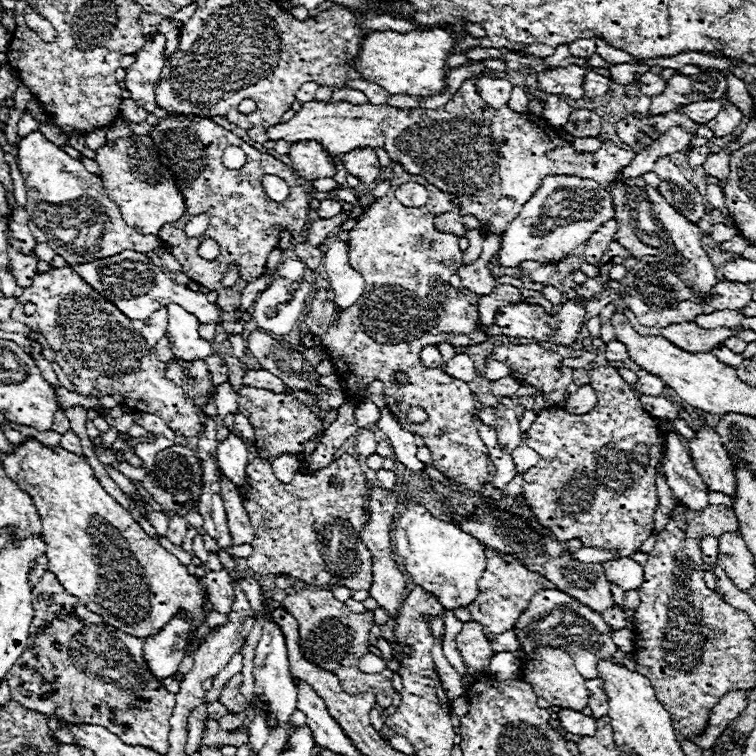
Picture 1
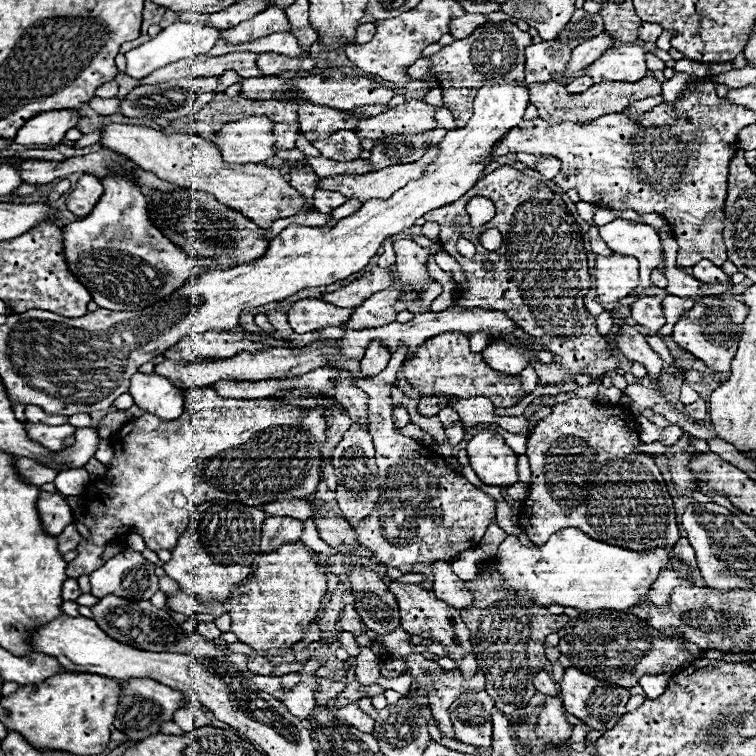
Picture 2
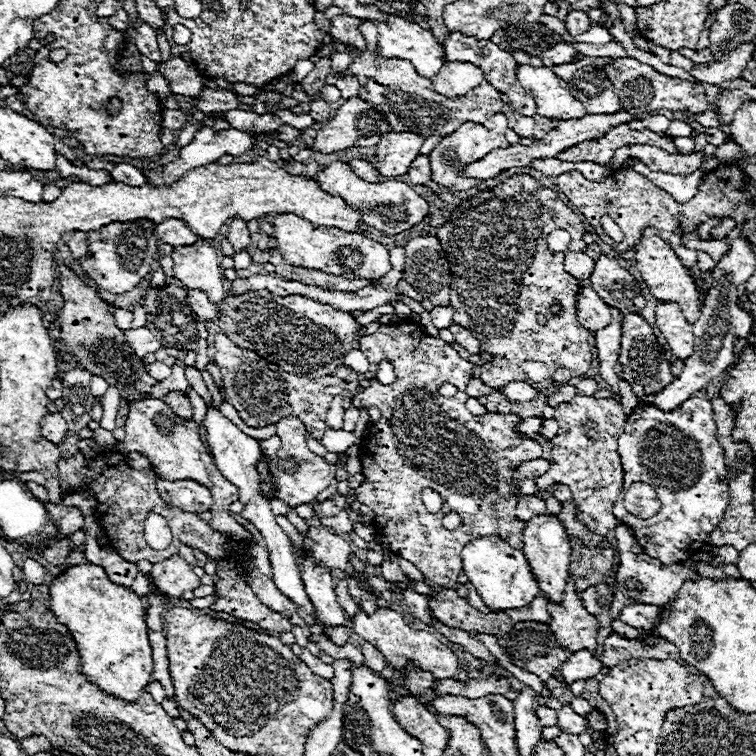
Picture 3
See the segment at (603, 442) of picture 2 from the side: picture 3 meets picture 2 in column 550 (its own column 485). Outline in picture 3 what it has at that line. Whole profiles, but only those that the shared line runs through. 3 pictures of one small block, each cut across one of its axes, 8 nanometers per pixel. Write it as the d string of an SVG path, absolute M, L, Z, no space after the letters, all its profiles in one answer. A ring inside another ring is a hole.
M402 320L402 322L396 324L396 326L380 326L380 330L378 330L376 334L372 334L372 336L362 336L362 338L360 338L360 350L364 352L364 356L366 356L368 362L370 362L370 374L372 374L372 378L368 380L370 386L364 388L364 392L356 398L356 402L364 400L364 406L366 406L366 408L368 408L368 406L376 406L378 410L382 410L382 420L376 424L376 430L374 430L374 438L376 438L376 444L378 444L378 446L370 446L370 452L360 452L364 482L354 490L354 496L356 496L356 500L358 500L360 504L366 504L366 506L370 506L370 508L374 510L374 514L376 514L376 518L374 518L374 528L378 530L376 534L384 538L384 542L388 544L388 548L390 548L396 556L402 556L404 560L412 562L412 564L414 564L428 580L432 580L436 586L454 588L454 586L458 584L456 578L462 574L462 560L460 555L462 546L466 546L466 542L478 538L480 534L502 534L502 538L506 538L512 546L518 546L518 548L524 546L524 544L522 544L522 532L524 532L524 528L526 528L526 522L520 520L520 518L516 516L518 498L516 498L516 488L510 484L510 480L512 480L512 472L514 472L522 462L542 458L542 446L540 446L536 440L526 438L526 436L522 436L520 432L516 432L516 426L522 422L522 418L520 418L518 414L512 414L512 416L502 416L502 414L498 414L498 412L486 412L486 414L482 414L482 416L470 414L470 412L464 408L464 402L466 402L466 398L468 398L466 392L464 392L464 388L466 388L466 384L470 382L470 378L472 378L472 364L470 364L468 360L464 360L464 358L462 358L454 348L450 348L444 340L424 336L422 328L420 328L414 320ZM382 360L390 360L390 362L394 364L396 382L390 384L390 386L380 384L380 382L376 380L376 376L374 376L374 374L376 374L376 368L378 368L378 364L380 364ZM442 382L452 382L452 384L458 388L458 392L454 394L454 398L444 398L444 396L436 394L436 388L438 388ZM422 488L432 488L432 490L436 490L436 492L442 496L444 506L440 508L438 514L432 514L432 512L426 510L426 506L424 506L424 502L422 502ZM448 512L460 514L462 524L460 524L456 530L446 530L446 528L442 526L442 518L444 518Z

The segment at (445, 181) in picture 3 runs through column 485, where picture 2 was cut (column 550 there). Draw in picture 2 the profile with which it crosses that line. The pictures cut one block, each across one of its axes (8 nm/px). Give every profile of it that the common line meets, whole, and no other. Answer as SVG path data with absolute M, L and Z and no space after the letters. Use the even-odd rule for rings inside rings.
M710 78L686 86L684 94L676 102L662 102L660 106L644 112L640 118L630 118L624 112L604 114L592 122L558 122L550 124L542 118L522 120L518 126L508 130L494 146L492 158L506 154L534 154L534 156L554 156L562 162L558 176L552 180L560 190L578 190L580 200L592 202L598 208L614 210L636 210L638 214L658 212L662 214L680 246L678 266L694 266L694 262L710 260L722 266L726 260L726 246L722 240L722 206L726 200L728 164L738 152L736 134L742 126L754 122L754 112L742 106L730 106L724 98L716 94L716 86Z

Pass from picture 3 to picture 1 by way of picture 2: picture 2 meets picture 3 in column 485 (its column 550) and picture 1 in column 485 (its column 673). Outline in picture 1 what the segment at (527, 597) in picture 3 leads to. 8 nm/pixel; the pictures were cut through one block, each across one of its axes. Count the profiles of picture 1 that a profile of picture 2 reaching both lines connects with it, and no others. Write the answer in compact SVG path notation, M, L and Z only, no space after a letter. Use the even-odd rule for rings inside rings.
M412 498L406 510L400 514L392 534L394 534L392 542L398 554L398 562L412 576L414 584L434 594L446 610L470 606L476 600L478 578L486 570L484 546L480 544L478 538L460 530L452 522L434 518L430 512L418 506Z

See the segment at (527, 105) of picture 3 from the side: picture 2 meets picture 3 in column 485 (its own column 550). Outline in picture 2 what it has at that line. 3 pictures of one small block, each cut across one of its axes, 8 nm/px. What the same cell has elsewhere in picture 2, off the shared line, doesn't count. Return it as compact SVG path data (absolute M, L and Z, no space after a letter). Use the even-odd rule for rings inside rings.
M542 40L526 48L526 84L548 82L556 72L566 68L570 46L560 40Z

